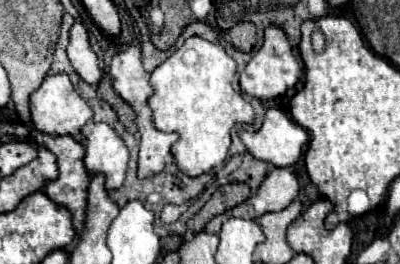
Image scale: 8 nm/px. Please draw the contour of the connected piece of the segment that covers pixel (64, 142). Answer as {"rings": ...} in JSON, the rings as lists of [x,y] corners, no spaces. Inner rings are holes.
{"rings":[[[45,134],[45,142],[37,142],[39,146],[45,146],[47,150],[51,150],[55,156],[57,156],[57,164],[59,164],[59,178],[53,180],[53,182],[47,182],[45,186],[45,192],[47,196],[65,206],[71,214],[73,214],[73,228],[77,234],[83,234],[83,226],[85,226],[85,210],[87,210],[87,186],[89,186],[89,172],[83,164],[83,158],[85,158],[85,148],[75,142],[71,136],[47,136]]]}

